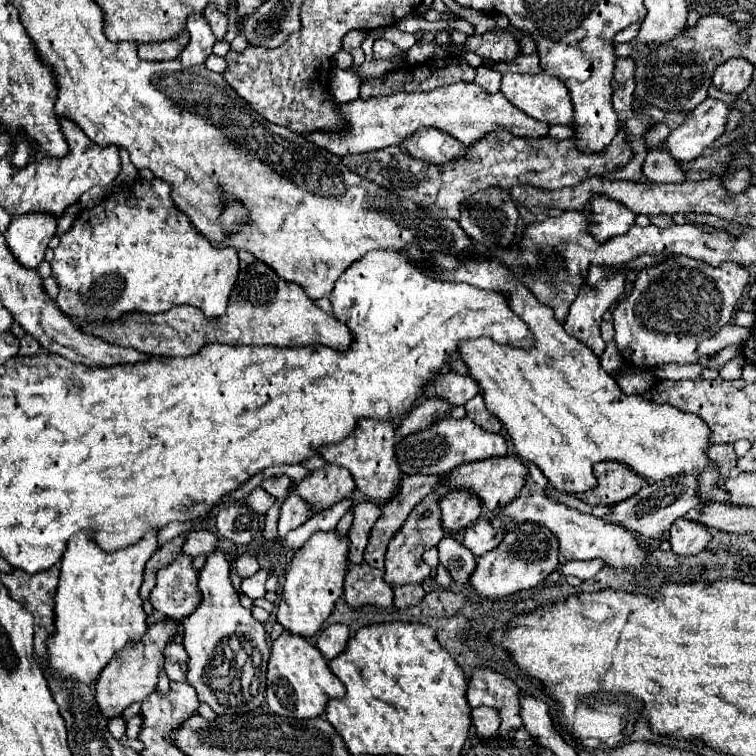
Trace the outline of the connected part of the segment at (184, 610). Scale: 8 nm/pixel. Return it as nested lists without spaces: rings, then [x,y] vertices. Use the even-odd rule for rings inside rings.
[[[178,553],[174,561],[158,569],[156,573],[158,581],[150,595],[154,609],[176,621],[192,615],[202,601],[198,575],[200,571],[194,569],[192,557]]]

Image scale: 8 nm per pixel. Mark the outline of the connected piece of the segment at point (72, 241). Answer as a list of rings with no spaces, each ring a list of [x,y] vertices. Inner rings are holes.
[[[154,177],[152,181],[144,181],[144,179],[136,179],[134,183],[130,183],[128,187],[120,187],[118,191],[114,191],[112,195],[108,195],[106,199],[102,199],[102,203],[90,207],[90,209],[82,209],[80,215],[76,217],[76,221],[72,223],[72,227],[62,235],[60,245],[54,249],[54,259],[52,259],[52,275],[58,279],[60,283],[60,293],[58,293],[58,307],[64,309],[66,315],[70,315],[76,325],[80,325],[82,321],[110,321],[110,319],[118,319],[120,315],[132,313],[132,311],[140,311],[140,313],[164,313],[170,311],[176,305],[196,305],[202,309],[202,313],[212,319],[212,317],[220,317],[226,311],[226,303],[230,297],[230,291],[240,275],[240,259],[238,259],[238,251],[234,247],[212,247],[212,243],[206,241],[204,235],[200,235],[196,231],[196,227],[192,225],[190,217],[186,213],[182,213],[178,207],[174,207],[174,201],[170,197],[172,187],[160,179]]]

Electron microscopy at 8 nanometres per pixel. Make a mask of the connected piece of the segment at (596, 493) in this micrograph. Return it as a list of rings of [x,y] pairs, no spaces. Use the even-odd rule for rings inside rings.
[[[612,461],[596,463],[594,475],[598,479],[598,485],[586,493],[578,493],[576,497],[588,505],[614,505],[620,503],[632,495],[636,495],[642,487],[648,485],[646,479],[636,477],[630,469],[624,469],[624,465],[616,465]]]

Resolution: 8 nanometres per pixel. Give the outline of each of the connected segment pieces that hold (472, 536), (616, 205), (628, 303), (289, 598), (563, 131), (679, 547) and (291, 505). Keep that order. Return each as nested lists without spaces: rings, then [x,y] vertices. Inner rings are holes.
[[[480,517],[464,531],[462,543],[474,553],[474,557],[480,557],[488,553],[488,549],[494,549],[500,541],[502,541],[502,533],[492,527],[490,519]]]
[[[602,193],[592,195],[590,209],[594,221],[590,233],[596,235],[598,241],[626,233],[636,221],[636,213],[632,213],[626,205],[620,205],[620,201],[612,201],[612,197],[606,197]]]
[[[670,257],[668,261],[662,261],[660,265],[642,269],[634,281],[634,287],[612,313],[614,317],[614,341],[624,357],[624,361],[638,369],[656,369],[666,363],[698,363],[700,355],[696,351],[698,343],[706,337],[712,337],[720,327],[732,321],[734,307],[738,299],[744,293],[744,287],[748,285],[750,275],[742,265],[736,263],[724,263],[720,267],[710,267],[704,261],[696,261],[690,257]]]
[[[332,529],[332,531],[316,531],[294,553],[292,561],[286,567],[282,583],[282,599],[276,611],[276,619],[278,623],[282,623],[286,631],[302,637],[312,637],[320,629],[320,625],[328,619],[336,599],[342,595],[348,547],[350,547],[348,535],[340,535],[336,529]]]
[[[551,125],[549,126],[548,136],[552,139],[570,139],[576,135],[576,129],[570,126]]]
[[[680,517],[670,527],[670,545],[676,555],[696,555],[710,543],[712,535],[704,523]]]
[[[292,491],[282,507],[280,507],[280,517],[278,517],[278,535],[280,539],[290,531],[290,529],[296,529],[300,527],[302,523],[306,523],[310,517],[310,511],[308,507],[304,505],[304,501],[300,501],[300,497],[296,497],[296,493]]]

